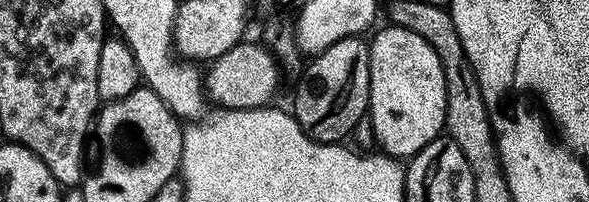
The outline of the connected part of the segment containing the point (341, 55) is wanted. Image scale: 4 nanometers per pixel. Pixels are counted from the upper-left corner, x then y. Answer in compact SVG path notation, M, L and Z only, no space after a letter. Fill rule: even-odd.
M361 36L349 37L348 39L340 39L340 43L332 43L332 47L328 47L328 51L317 54L313 58L314 61L306 70L302 73L302 78L298 81L298 90L294 93L294 106L292 106L292 112L294 118L300 123L300 127L313 141L319 141L325 145L333 145L335 143L345 142L346 136L357 127L358 124L363 124L364 118L367 116L370 107L370 47Z

